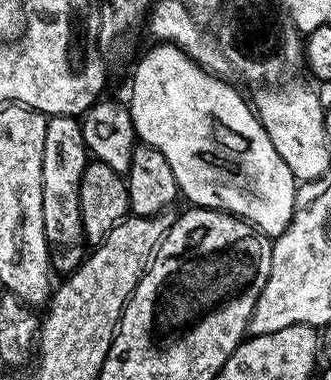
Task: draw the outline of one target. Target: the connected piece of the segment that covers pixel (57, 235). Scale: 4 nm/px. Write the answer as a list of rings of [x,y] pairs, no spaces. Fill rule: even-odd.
[[[49,117],[46,138],[43,143],[43,231],[49,240],[52,268],[56,272],[58,269],[61,275],[68,275],[79,268],[87,256],[79,187],[91,154],[85,146],[81,122],[76,117]]]

